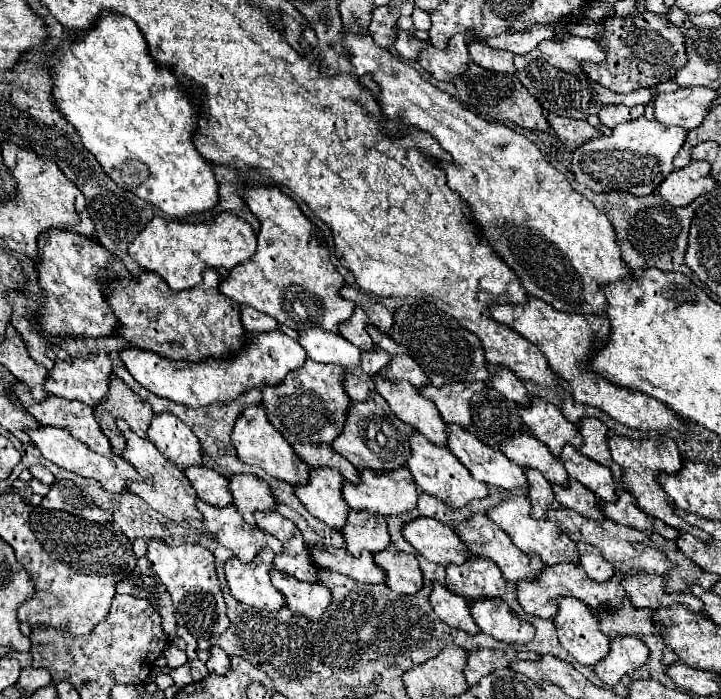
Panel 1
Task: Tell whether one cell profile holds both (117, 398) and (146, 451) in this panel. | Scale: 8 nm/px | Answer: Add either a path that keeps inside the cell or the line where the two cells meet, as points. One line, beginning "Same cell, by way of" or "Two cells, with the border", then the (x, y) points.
Two cells, with the border (124, 452), (126, 438), (124, 438), (124, 434), (118, 428), (117, 421), (119, 419), (126, 421), (130, 430), (136, 432), (138, 436), (148, 439)

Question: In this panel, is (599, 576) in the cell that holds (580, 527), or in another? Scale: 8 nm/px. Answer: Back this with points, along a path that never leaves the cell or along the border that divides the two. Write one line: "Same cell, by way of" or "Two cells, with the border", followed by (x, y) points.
Two cells, with the border (577, 543), (584, 541), (598, 548), (598, 550), (600, 550), (600, 552), (602, 553), (602, 556), (604, 556), (604, 558), (615, 568), (615, 571)

